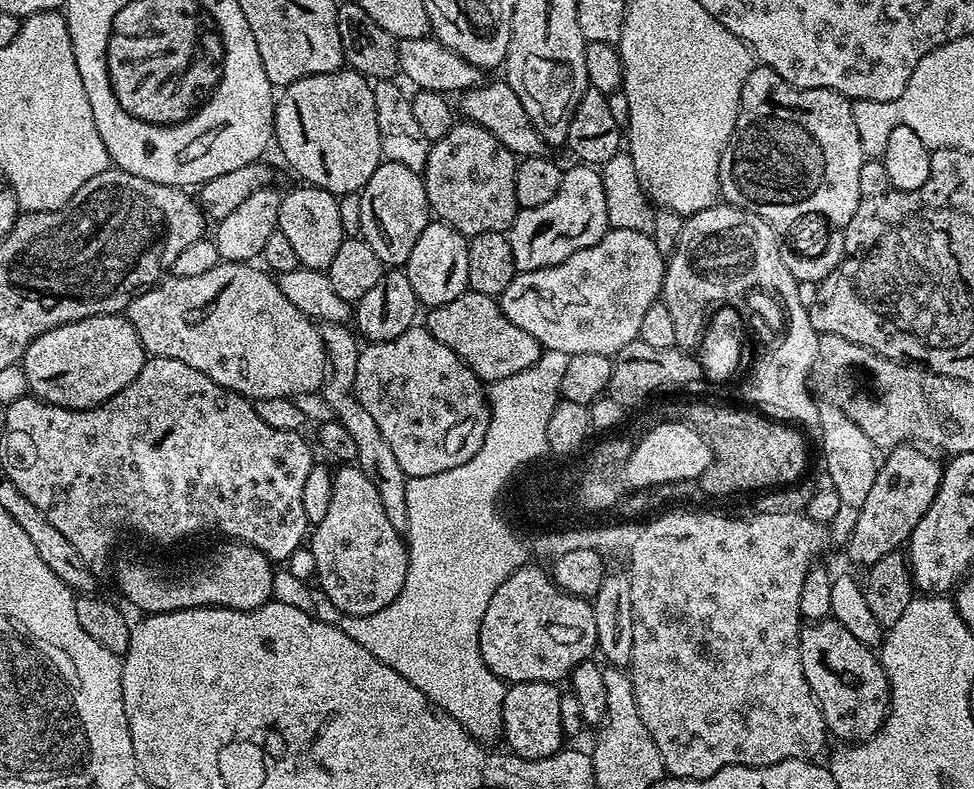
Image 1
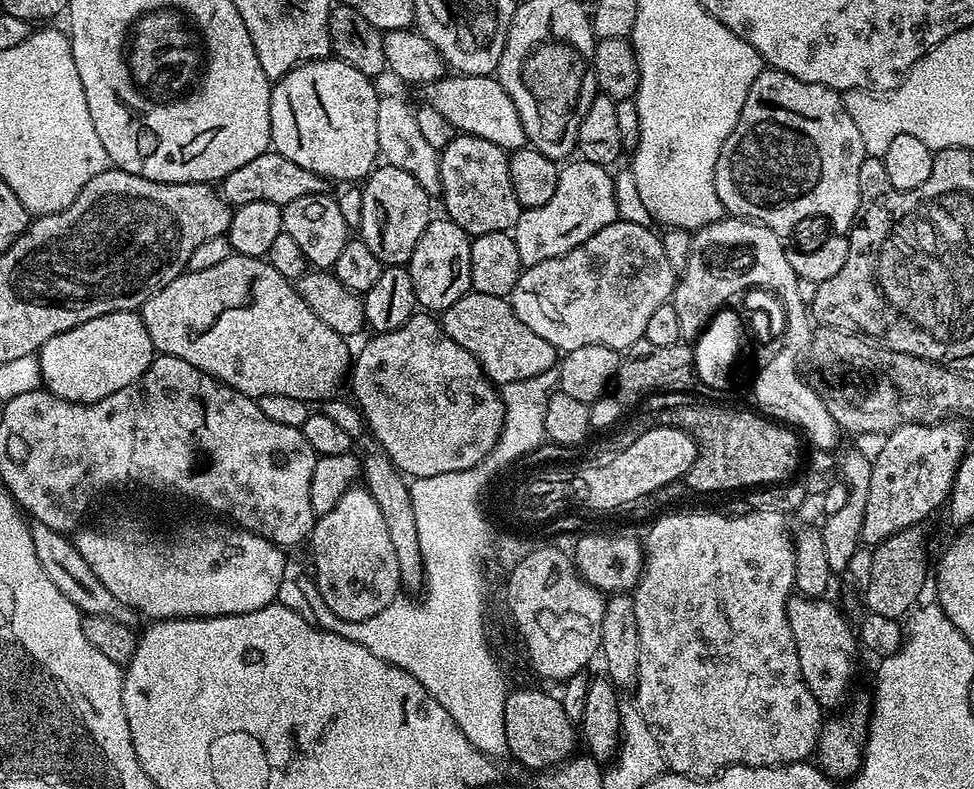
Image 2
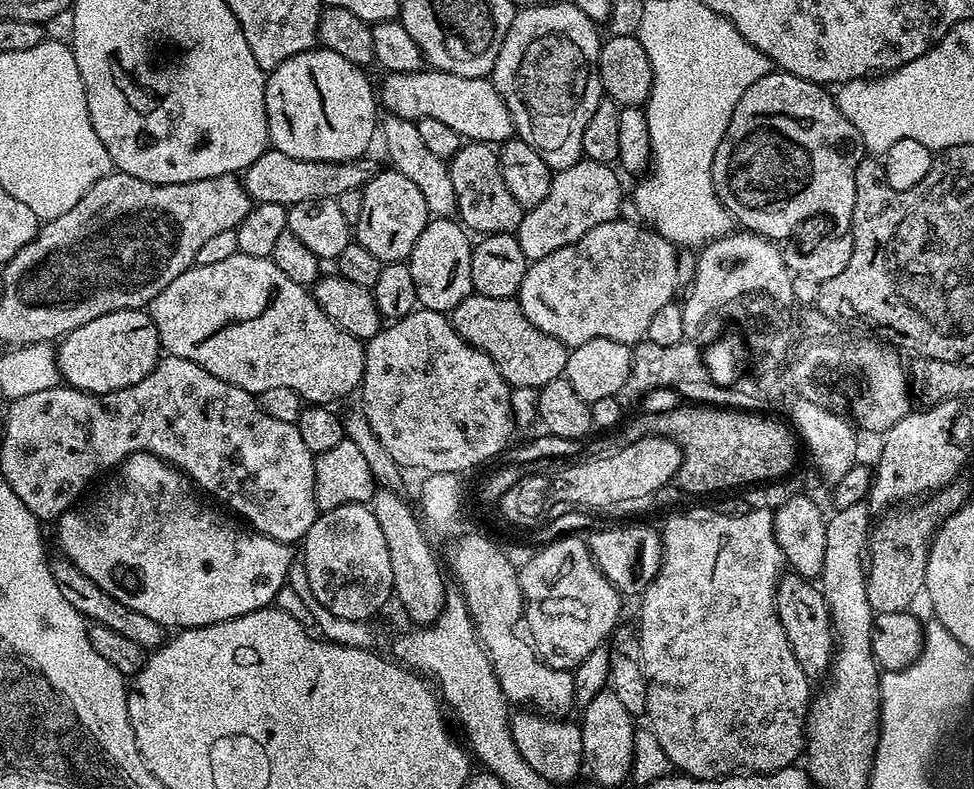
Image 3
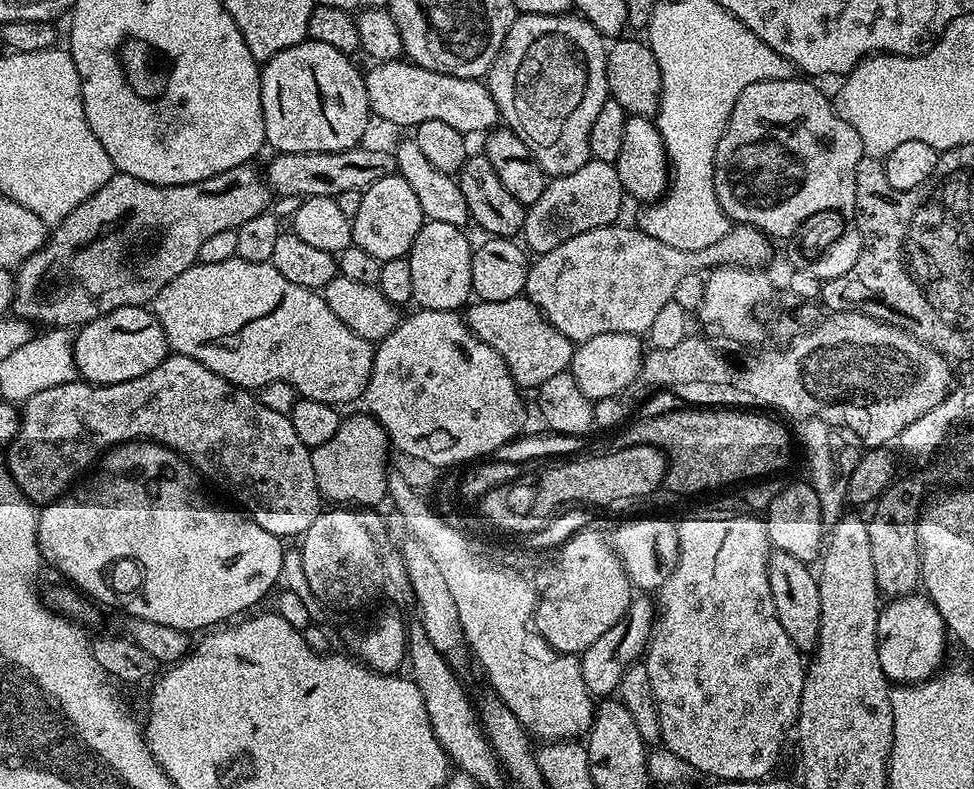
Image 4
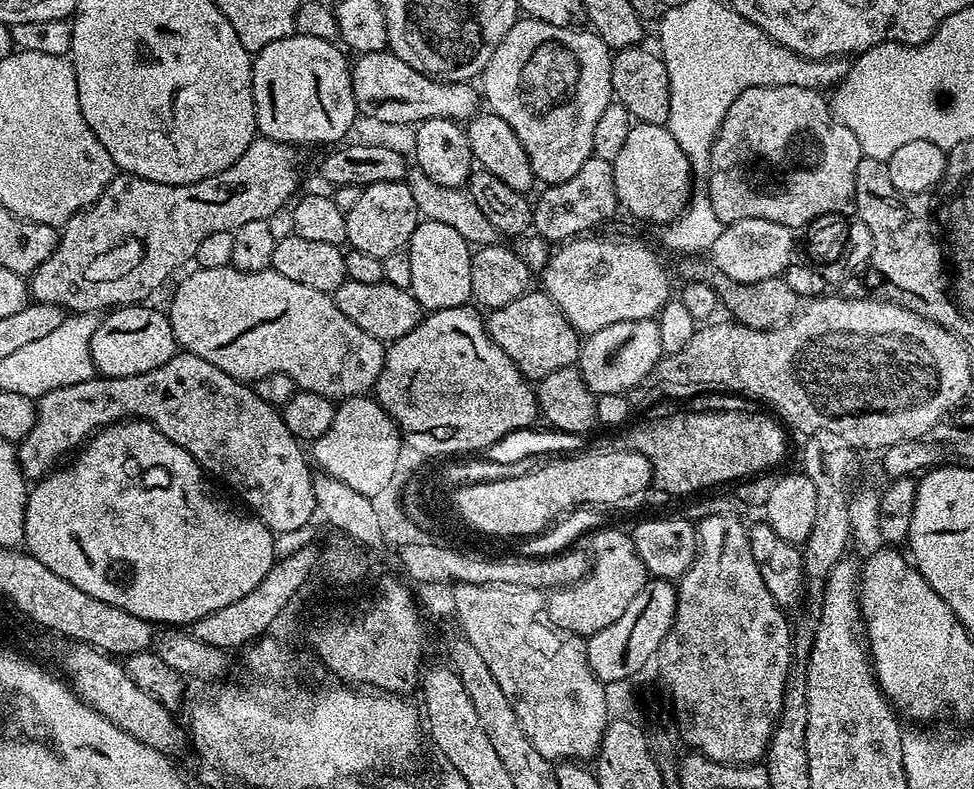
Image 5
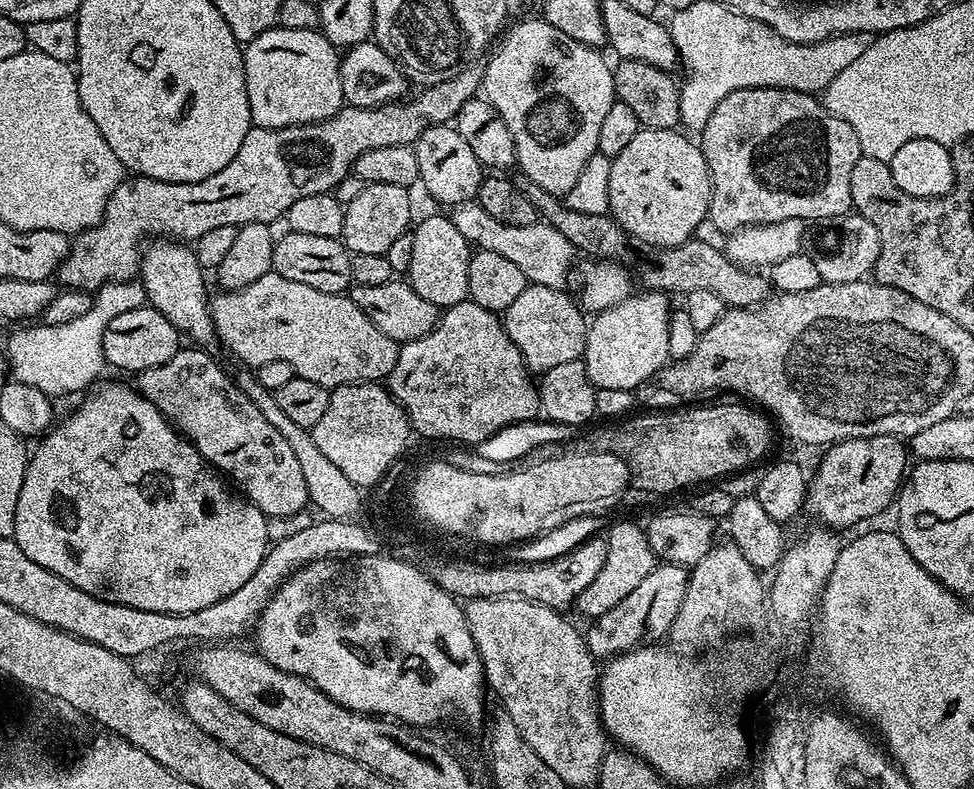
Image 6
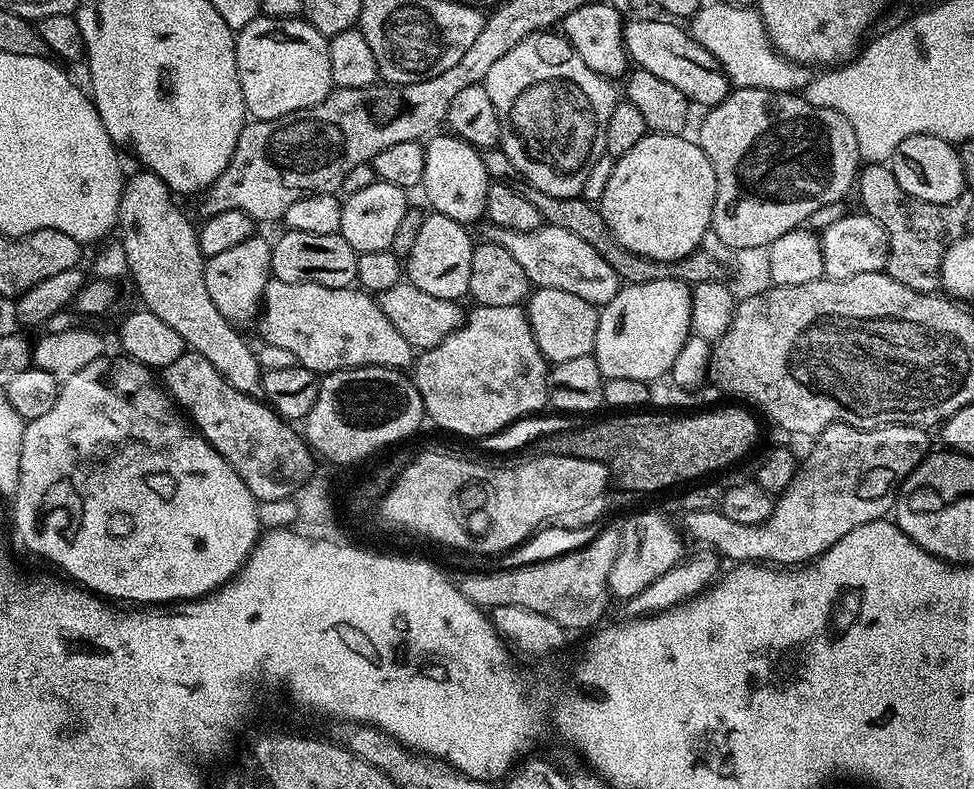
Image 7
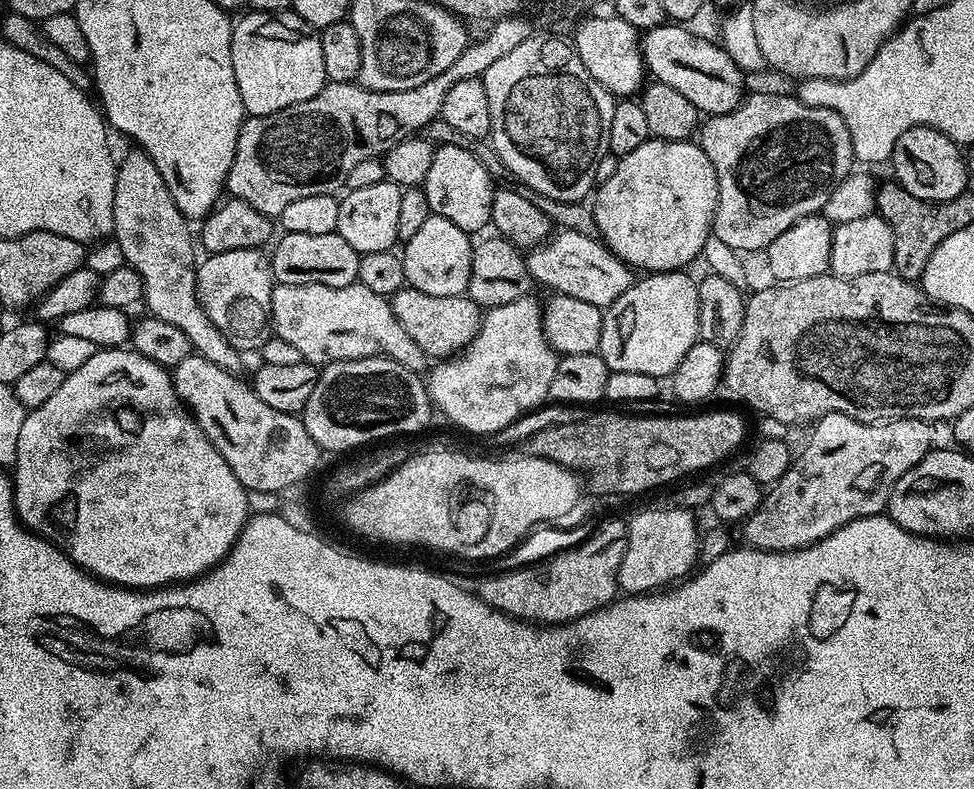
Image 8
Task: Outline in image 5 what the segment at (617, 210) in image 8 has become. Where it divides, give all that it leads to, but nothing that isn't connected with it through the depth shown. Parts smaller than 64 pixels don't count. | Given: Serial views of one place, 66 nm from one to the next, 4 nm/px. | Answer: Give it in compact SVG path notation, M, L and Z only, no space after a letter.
M633 123L630 135L618 153L618 158L612 160L612 169L614 170L614 190L619 207L623 211L625 208L634 219L645 220L648 224L667 226L673 223L684 215L684 210L694 195L692 164L686 158L682 146L678 146L678 142L674 140L674 134L670 134L663 124Z

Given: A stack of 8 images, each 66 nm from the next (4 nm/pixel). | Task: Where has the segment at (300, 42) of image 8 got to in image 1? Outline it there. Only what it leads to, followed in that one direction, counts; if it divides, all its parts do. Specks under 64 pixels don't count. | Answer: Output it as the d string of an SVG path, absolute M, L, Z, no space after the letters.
M341 70L339 72L331 72L330 74L307 76L298 82L288 85L287 88L279 93L276 102L274 144L275 147L280 147L280 152L284 155L285 162L304 179L301 181L303 181L305 185L313 188L321 188L339 198L351 192L359 193L360 189L366 186L366 182L370 182L370 174L374 174L374 170L378 170L378 166L382 163L382 157L380 155L380 135L378 134L378 122L376 121L376 103L374 102L372 89L373 85L370 83L368 77L361 76L360 73L351 70Z

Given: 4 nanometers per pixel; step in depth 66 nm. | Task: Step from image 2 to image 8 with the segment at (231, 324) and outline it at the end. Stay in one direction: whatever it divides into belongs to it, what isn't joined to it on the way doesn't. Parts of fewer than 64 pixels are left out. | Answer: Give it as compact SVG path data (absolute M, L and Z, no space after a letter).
M359 282L350 286L318 286L317 284L276 284L272 289L272 326L275 335L299 350L301 357L309 364L323 366L334 360L357 360L377 355L378 350L392 360L397 360L412 372L423 373L426 357L396 316L389 297L366 290Z

